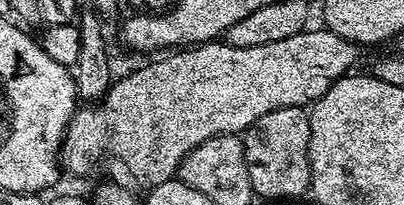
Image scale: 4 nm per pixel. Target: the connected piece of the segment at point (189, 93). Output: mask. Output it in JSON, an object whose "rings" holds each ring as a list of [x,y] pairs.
{"rings":[[[318,27],[318,29],[313,28],[306,28],[305,32],[299,35],[291,35],[291,39],[279,39],[279,43],[267,43],[263,47],[231,47],[230,45],[226,45],[224,40],[221,39],[197,43],[192,47],[185,47],[180,51],[173,51],[168,55],[162,56],[165,57],[162,61],[153,61],[150,65],[145,65],[142,69],[137,69],[134,73],[127,74],[122,81],[114,80],[109,86],[108,93],[100,101],[89,103],[84,107],[78,108],[77,112],[69,120],[69,126],[65,132],[65,142],[61,145],[60,164],[64,168],[66,165],[73,173],[89,173],[104,157],[114,157],[135,180],[142,181],[145,187],[152,187],[164,181],[174,180],[178,176],[182,159],[192,149],[199,147],[199,143],[203,143],[207,139],[218,137],[224,133],[234,135],[244,134],[245,130],[251,128],[260,117],[276,109],[312,106],[313,102],[319,100],[331,88],[333,82],[346,76],[352,70],[349,68],[356,63],[357,53],[359,53],[358,46],[354,45],[352,41],[335,35],[330,29],[324,27]]]}

